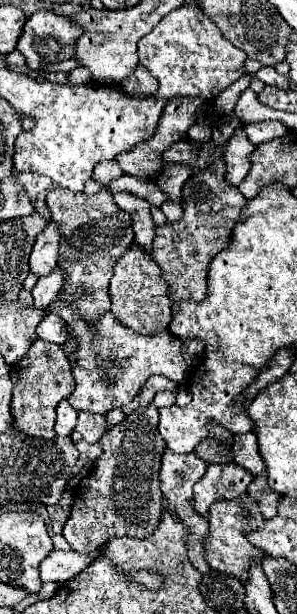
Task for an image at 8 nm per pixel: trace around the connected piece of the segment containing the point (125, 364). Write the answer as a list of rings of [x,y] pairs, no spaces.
[[[60,296],[50,304],[50,312],[66,322],[68,334],[78,344],[72,366],[76,388],[68,398],[76,410],[106,414],[114,408],[122,408],[134,400],[142,384],[154,374],[162,374],[178,384],[184,384],[188,378],[188,364],[184,362],[180,350],[182,344],[170,334],[170,330],[162,330],[152,336],[138,334],[132,328],[122,326],[112,312],[106,312],[96,320],[96,324],[90,326],[88,322],[80,322],[78,310],[70,302],[62,302]]]

